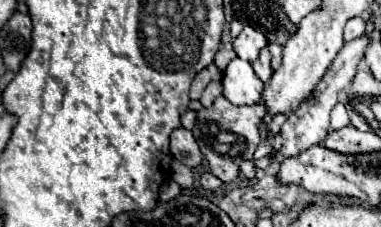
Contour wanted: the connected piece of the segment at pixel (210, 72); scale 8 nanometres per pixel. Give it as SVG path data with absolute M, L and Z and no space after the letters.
M208 65L206 69L202 69L202 71L194 77L194 81L192 81L192 87L190 87L190 99L200 99L204 87L206 87L216 75L218 75L216 65Z

